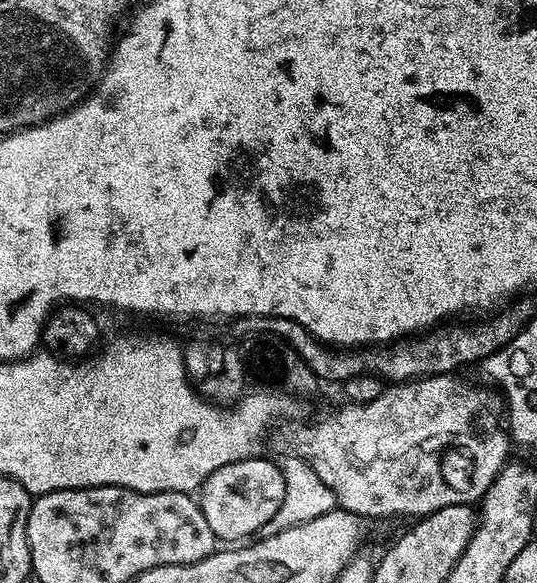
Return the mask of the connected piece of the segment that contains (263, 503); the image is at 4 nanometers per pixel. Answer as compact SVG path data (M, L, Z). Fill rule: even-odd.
M250 456L220 466L198 491L199 507L214 537L223 543L238 543L257 534L276 515L285 497L284 477L276 462ZM258 530L258 532L256 532Z

